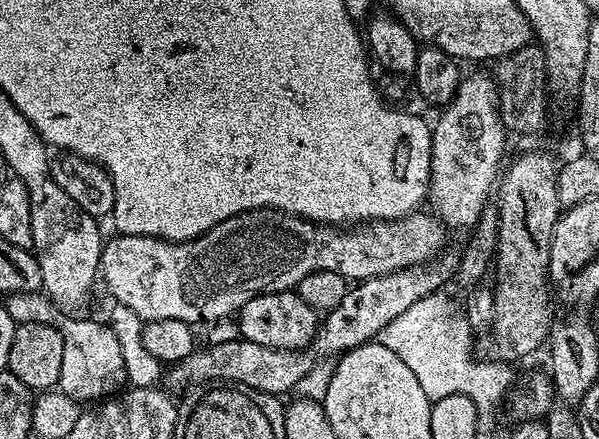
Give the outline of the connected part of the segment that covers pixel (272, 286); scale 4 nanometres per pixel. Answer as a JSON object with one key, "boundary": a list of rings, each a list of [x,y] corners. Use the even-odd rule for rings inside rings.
{"boundary":[[[255,208],[249,212],[234,214],[234,218],[226,218],[226,222],[218,222],[218,226],[206,230],[201,236],[196,236],[192,240],[173,242],[171,240],[159,240],[156,236],[125,236],[123,234],[116,234],[113,235],[113,240],[105,239],[103,241],[100,250],[100,271],[98,276],[102,284],[104,280],[109,294],[114,298],[112,300],[116,304],[121,304],[122,306],[129,307],[130,310],[134,310],[138,318],[144,322],[175,322],[180,326],[193,326],[192,324],[200,324],[203,320],[224,320],[227,316],[235,317],[243,304],[250,302],[250,298],[261,296],[267,292],[287,292],[295,289],[297,284],[305,283],[309,279],[307,276],[312,276],[315,272],[328,272],[327,274],[331,274],[332,276],[343,276],[349,282],[359,282],[361,280],[385,276],[386,274],[397,272],[403,268],[409,268],[415,264],[427,264],[429,260],[437,259],[445,251],[443,248],[446,228],[435,215],[429,214],[427,211],[425,212],[424,210],[417,210],[410,213],[409,216],[403,216],[397,220],[374,220],[361,223],[359,226],[336,227],[326,224],[316,224],[312,220],[303,220],[300,216],[292,216],[288,212],[279,212],[277,208]]]}

